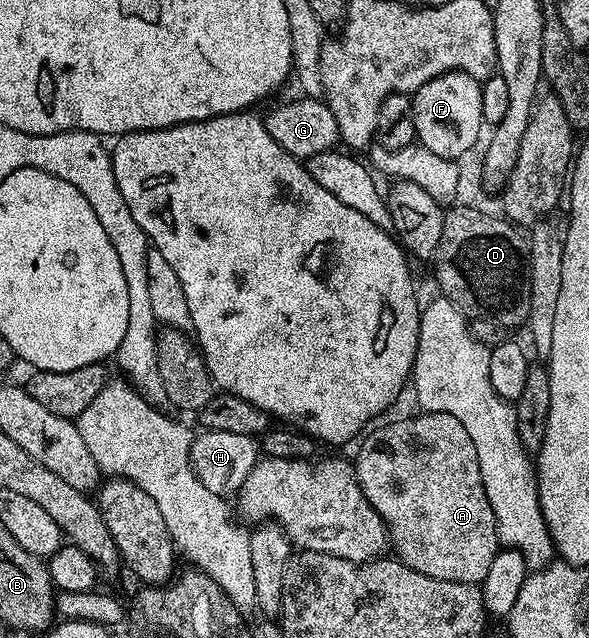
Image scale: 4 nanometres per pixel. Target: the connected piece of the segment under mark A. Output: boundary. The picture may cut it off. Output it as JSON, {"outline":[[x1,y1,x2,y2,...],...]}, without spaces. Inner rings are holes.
{"outline":[[417,412,414,418,401,418,398,422,389,422,386,426,379,427,378,430,372,430,370,429,360,439,361,447,357,450,357,458,355,457,357,483,361,489,361,495,365,497,368,509,372,513,378,514,385,522,385,530,389,533,389,546,392,553,406,566,415,568,415,572,423,572,427,576,435,576,439,580,455,580,474,584,484,582,487,572,491,569,491,560,495,560,499,549,497,521,495,512,491,512,491,503,487,501,487,492,483,488,483,476,479,472,479,456,475,456,475,444,471,444,471,436,467,436,467,428,463,428,463,424,459,424,459,420,455,420,453,414]]}

